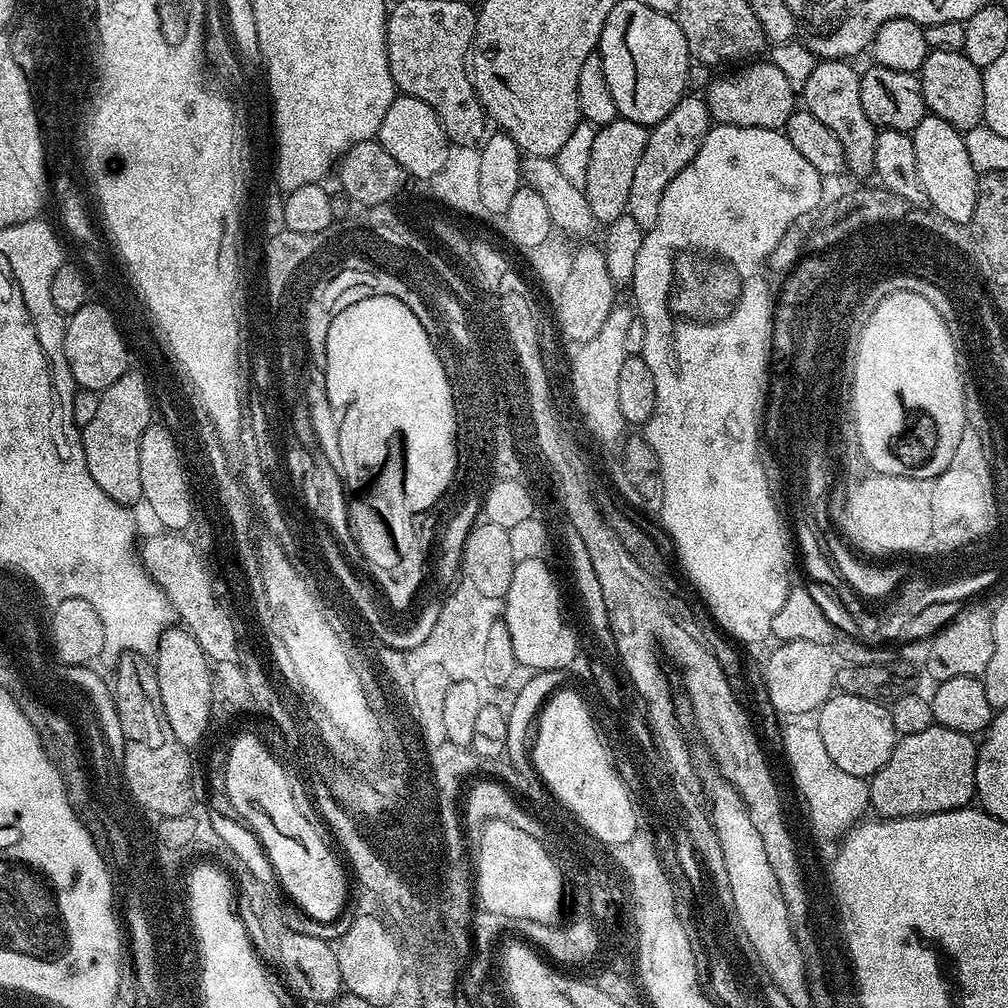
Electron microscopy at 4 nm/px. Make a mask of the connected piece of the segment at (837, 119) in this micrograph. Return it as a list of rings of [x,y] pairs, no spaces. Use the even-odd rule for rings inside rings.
[[[820,60],[810,70],[810,78],[802,86],[802,104],[818,122],[823,122],[842,142],[844,167],[857,178],[871,177],[875,173],[874,142],[877,127],[866,118],[862,110],[862,90],[860,89],[861,73],[851,68],[848,60]]]

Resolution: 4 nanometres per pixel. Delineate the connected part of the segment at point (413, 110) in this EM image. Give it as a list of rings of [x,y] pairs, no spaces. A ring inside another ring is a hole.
[[[403,94],[397,95],[396,100],[390,102],[390,110],[386,110],[386,118],[382,118],[378,142],[388,151],[390,158],[394,158],[394,162],[398,162],[398,166],[404,168],[409,177],[417,176],[422,182],[428,182],[434,174],[438,174],[442,170],[450,149],[448,135],[444,132],[438,114],[434,114],[434,110],[430,110],[430,106],[426,106],[426,102]]]

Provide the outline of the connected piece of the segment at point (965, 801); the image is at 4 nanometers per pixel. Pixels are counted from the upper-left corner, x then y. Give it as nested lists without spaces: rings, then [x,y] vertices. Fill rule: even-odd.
[[[939,726],[900,736],[886,766],[870,778],[871,811],[877,817],[891,818],[925,816],[969,807],[976,794],[977,751],[977,741],[969,733]]]

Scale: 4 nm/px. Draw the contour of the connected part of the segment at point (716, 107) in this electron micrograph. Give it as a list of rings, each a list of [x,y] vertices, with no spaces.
[[[758,62],[745,63],[729,76],[717,75],[708,84],[706,88],[708,112],[715,123],[780,130],[790,118],[790,114],[797,111],[798,92],[787,80],[786,74],[782,74],[782,70],[778,70],[778,66],[774,63],[756,63]]]

